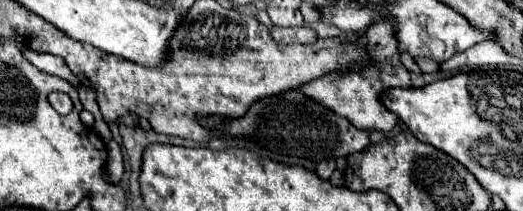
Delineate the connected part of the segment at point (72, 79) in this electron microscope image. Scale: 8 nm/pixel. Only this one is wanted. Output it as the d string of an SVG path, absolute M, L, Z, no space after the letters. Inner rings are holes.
M31 49L25 51L25 57L27 57L37 69L41 69L41 71L45 71L45 73L51 73L51 75L57 75L57 77L69 81L73 87L79 85L79 79L75 77L75 73L71 73L71 69L67 67L67 63L65 63L61 57L49 55L49 53L31 51Z

